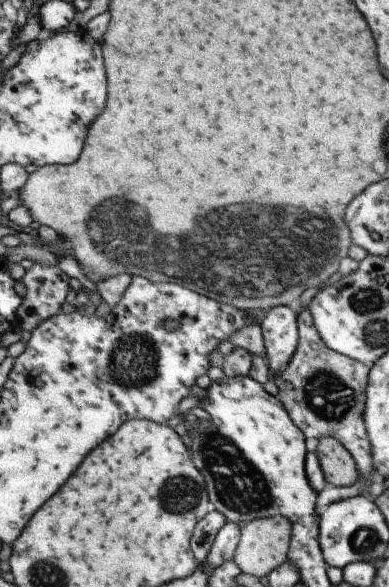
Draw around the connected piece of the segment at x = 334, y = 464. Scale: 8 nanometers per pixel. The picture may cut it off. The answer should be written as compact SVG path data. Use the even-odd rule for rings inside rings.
M322 437L316 450L328 483L337 487L351 487L360 480L355 458L340 439Z

